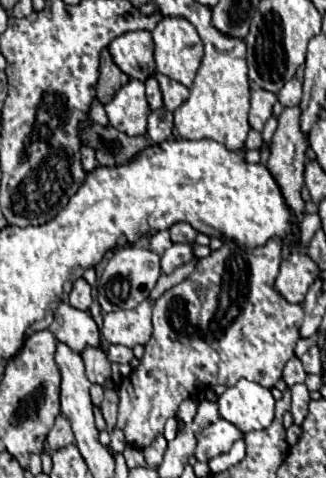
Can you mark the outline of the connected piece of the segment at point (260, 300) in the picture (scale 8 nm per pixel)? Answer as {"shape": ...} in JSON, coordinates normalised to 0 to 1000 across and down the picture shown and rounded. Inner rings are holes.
{"shape":[[[834,496],[816,513],[748,521],[718,504],[687,508],[669,525],[601,546],[589,579],[515,605],[479,634],[466,651],[472,697],[448,718],[436,759],[368,801],[368,860],[362,893],[380,902],[387,923],[442,939],[472,923],[485,906],[503,902],[503,885],[540,868],[546,847],[589,831],[589,822],[620,818],[650,805],[718,805],[736,789],[798,801],[810,810],[840,810],[865,789],[865,772],[883,747],[902,743],[908,713],[920,709],[920,680],[933,655],[920,638],[883,634],[847,605],[840,584],[865,550],[865,504]]]}

